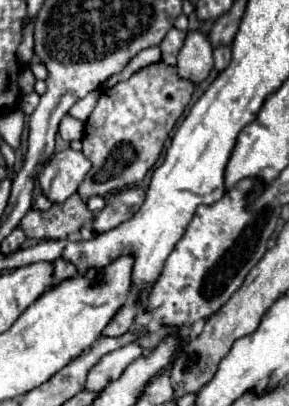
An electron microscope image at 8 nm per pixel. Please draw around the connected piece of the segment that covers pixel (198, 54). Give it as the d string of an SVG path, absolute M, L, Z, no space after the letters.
M190 32L186 36L184 48L178 54L178 76L184 80L190 80L196 86L202 80L206 80L210 70L212 70L212 46L210 46L210 42L206 40L206 36L202 32Z

